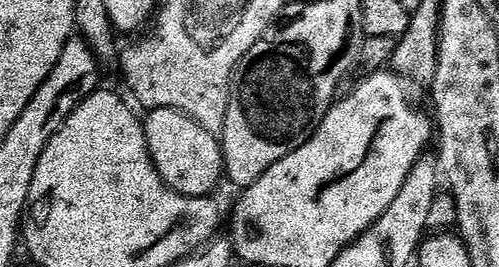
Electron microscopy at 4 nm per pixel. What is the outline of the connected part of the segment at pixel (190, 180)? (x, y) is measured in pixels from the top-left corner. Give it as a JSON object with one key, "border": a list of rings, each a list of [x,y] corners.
{"border":[[[154,108],[146,116],[149,117],[144,117],[143,123],[147,150],[166,186],[184,196],[208,197],[213,194],[217,183],[225,176],[220,139],[179,110]]]}

